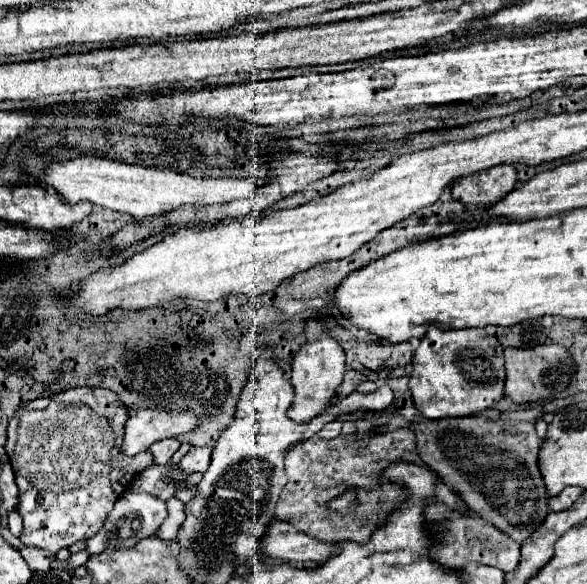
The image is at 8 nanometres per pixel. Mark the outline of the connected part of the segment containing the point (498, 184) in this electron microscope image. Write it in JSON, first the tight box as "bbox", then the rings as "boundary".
{"bbox":[453,165,517,207],"boundary":[[[497,165],[489,171],[461,177],[453,183],[453,199],[463,205],[493,207],[517,185],[517,171],[513,165]]]}

